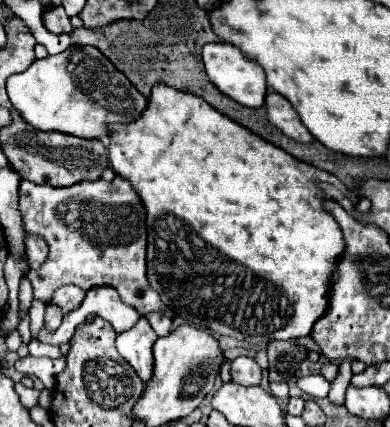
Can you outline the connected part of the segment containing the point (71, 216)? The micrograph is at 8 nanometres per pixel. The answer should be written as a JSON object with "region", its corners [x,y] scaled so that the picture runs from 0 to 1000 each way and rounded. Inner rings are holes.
{"region":[[[297,412],[287,426],[256,417],[246,426],[200,426],[169,440],[56,422],[51,501],[62,543],[108,553],[133,585],[133,600],[123,600],[108,628],[72,637],[97,703],[123,712],[138,679],[164,665],[195,665],[215,679],[287,670],[313,703],[344,717],[364,740],[385,731],[446,740],[421,721],[374,656],[374,487],[333,422]]]}

